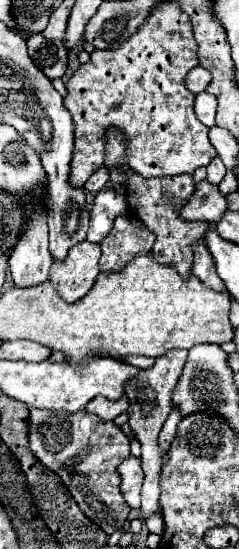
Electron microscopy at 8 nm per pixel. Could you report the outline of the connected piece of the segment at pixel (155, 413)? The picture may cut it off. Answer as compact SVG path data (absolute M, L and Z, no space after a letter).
M175 350L167 352L165 356L159 356L155 360L155 366L149 370L139 372L135 378L127 382L125 394L129 398L129 426L135 432L137 440L141 442L141 460L143 460L143 472L145 472L145 482L143 482L143 502L141 502L141 518L147 520L153 514L159 514L159 494L161 494L161 468L165 464L165 452L159 448L159 432L173 408L171 392L175 390L175 384L179 382L179 376L183 372L187 360L187 350Z

